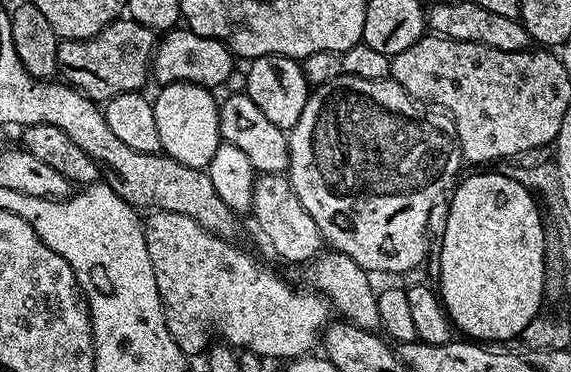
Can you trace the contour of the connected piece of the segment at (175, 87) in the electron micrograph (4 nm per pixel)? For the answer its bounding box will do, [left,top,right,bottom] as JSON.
[152,84,220,169]

